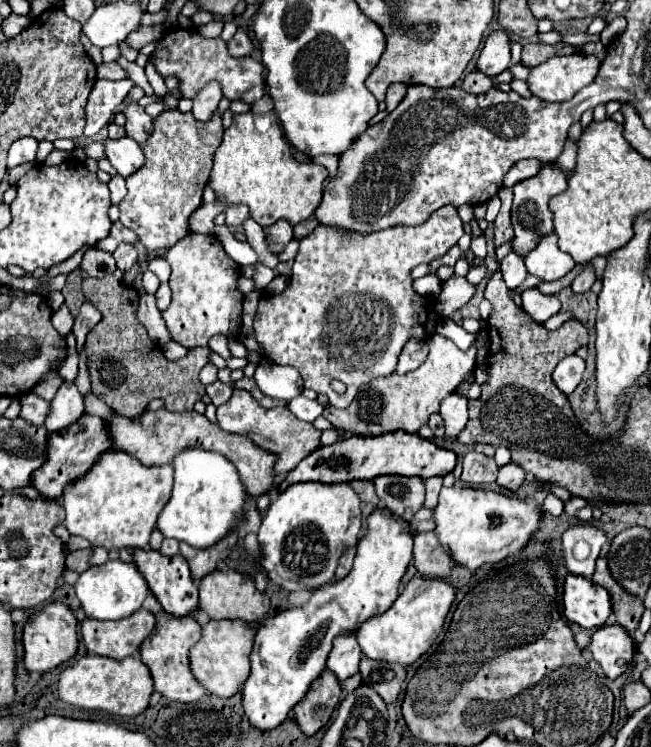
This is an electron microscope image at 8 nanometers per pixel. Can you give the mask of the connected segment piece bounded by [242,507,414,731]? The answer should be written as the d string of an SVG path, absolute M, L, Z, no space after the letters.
M376 507L368 515L368 527L364 535L358 541L356 557L354 557L354 567L346 575L346 579L338 583L328 583L322 585L312 593L306 605L302 607L290 607L274 617L268 617L256 631L254 643L252 643L252 653L250 653L250 675L242 685L242 709L250 721L252 727L260 731L270 731L278 727L290 713L290 709L304 697L304 691L308 691L310 683L322 673L326 667L326 657L332 649L332 639L340 633L352 633L356 631L366 619L384 613L398 597L398 587L400 579L404 577L408 565L412 563L412 533L410 533L410 523L404 521L398 515L392 515L386 507Z

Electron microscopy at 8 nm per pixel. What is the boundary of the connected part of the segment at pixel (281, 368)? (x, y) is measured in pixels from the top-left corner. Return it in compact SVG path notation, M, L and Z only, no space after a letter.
M260 363L254 379L258 383L258 387L276 399L294 399L294 395L302 393L302 377L294 367L288 365L276 365L276 363Z

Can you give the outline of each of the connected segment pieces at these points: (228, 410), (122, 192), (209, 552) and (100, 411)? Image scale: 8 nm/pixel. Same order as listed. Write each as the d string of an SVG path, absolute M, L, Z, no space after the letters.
M234 389L232 397L220 405L216 409L216 417L218 417L218 425L224 431L230 433L238 433L238 435L246 435L250 437L260 449L264 451L272 451L276 455L276 463L274 463L274 475L284 477L290 469L294 469L304 455L308 455L310 451L320 447L320 431L314 429L312 423L302 423L298 421L288 407L274 407L274 409L264 409L248 391L244 389Z
M120 175L112 177L112 179L108 181L108 189L110 189L110 193L112 193L112 203L118 205L118 203L126 197L126 183L124 183L124 177L120 177Z
M230 531L224 539L220 539L216 545L208 547L208 549L194 549L188 543L180 543L180 555L188 561L190 571L194 575L194 579L202 579L204 575L208 575L210 571L216 569L218 561L224 559L228 555L228 551L236 545L238 541L238 531Z
M86 393L84 395L84 413L86 415L98 415L98 417L106 417L110 411L108 405L104 405L100 399L96 399L96 395Z

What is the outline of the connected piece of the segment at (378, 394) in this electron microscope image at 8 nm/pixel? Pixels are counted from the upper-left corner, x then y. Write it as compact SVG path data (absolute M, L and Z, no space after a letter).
M442 335L430 337L430 355L428 359L416 369L406 375L392 373L388 377L378 377L366 383L366 391L356 395L356 399L346 409L336 409L328 403L326 395L318 395L318 403L324 407L324 417L338 429L344 429L348 435L380 435L386 431L408 431L416 433L428 417L438 411L440 401L454 393L456 387L464 381L464 377L474 369L476 345L468 351L460 351L450 339Z

